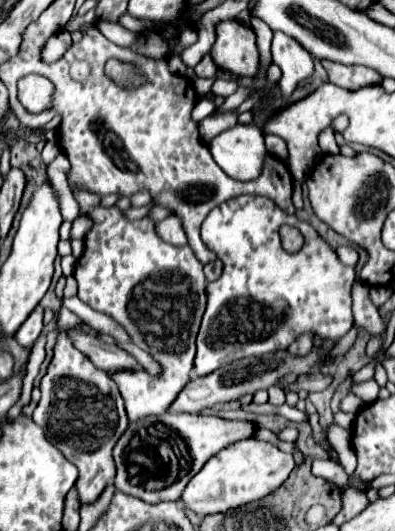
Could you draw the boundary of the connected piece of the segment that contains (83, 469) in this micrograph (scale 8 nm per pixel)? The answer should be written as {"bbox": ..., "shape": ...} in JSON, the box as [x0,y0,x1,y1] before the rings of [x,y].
{"bbox":[32,322,128,502],"shape":[[[80,322],[74,328],[60,328],[58,340],[54,344],[54,356],[48,370],[40,382],[42,400],[38,402],[32,418],[46,432],[48,440],[78,468],[78,496],[80,502],[94,502],[100,492],[114,480],[116,466],[112,458],[112,448],[128,426],[128,416],[124,410],[124,398],[112,380],[112,376],[96,368],[88,356],[84,356],[72,342],[70,332],[84,332],[98,338],[100,332]]]}

